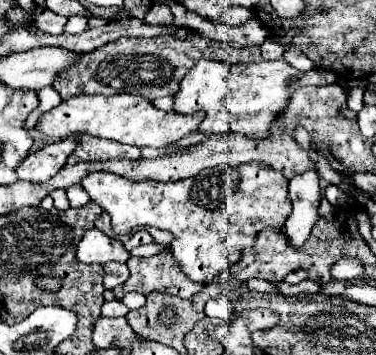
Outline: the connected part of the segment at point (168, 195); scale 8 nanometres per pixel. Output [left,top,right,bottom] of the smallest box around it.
[81,163,289,283]

